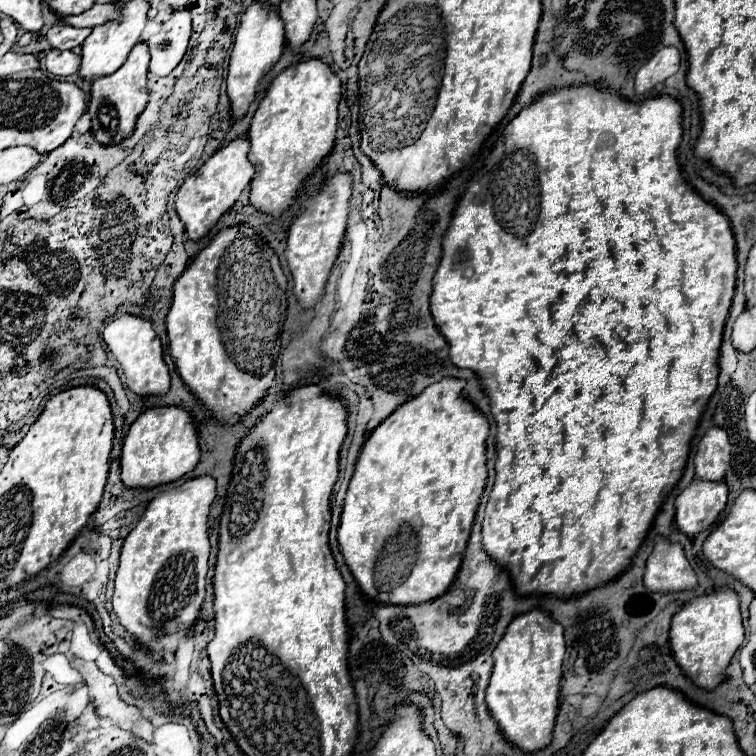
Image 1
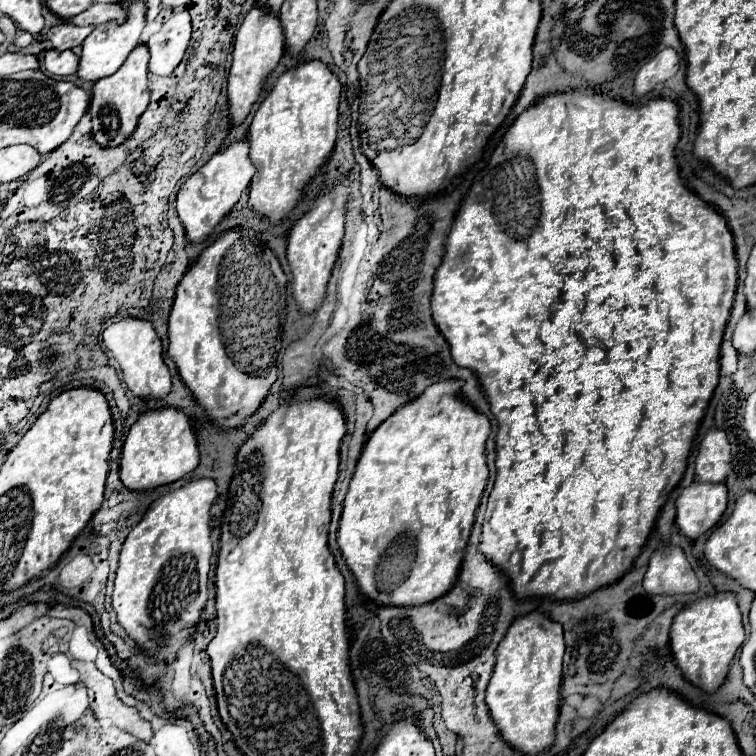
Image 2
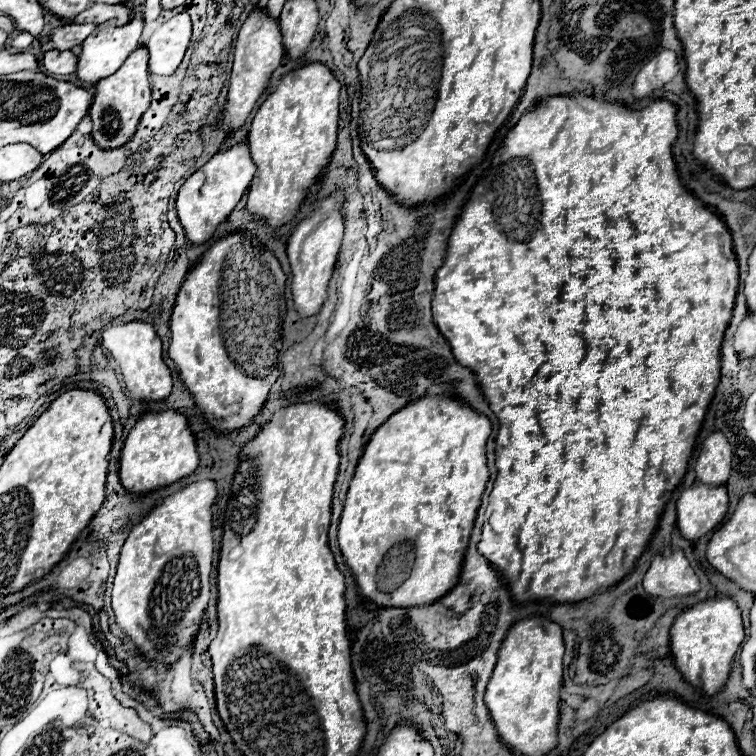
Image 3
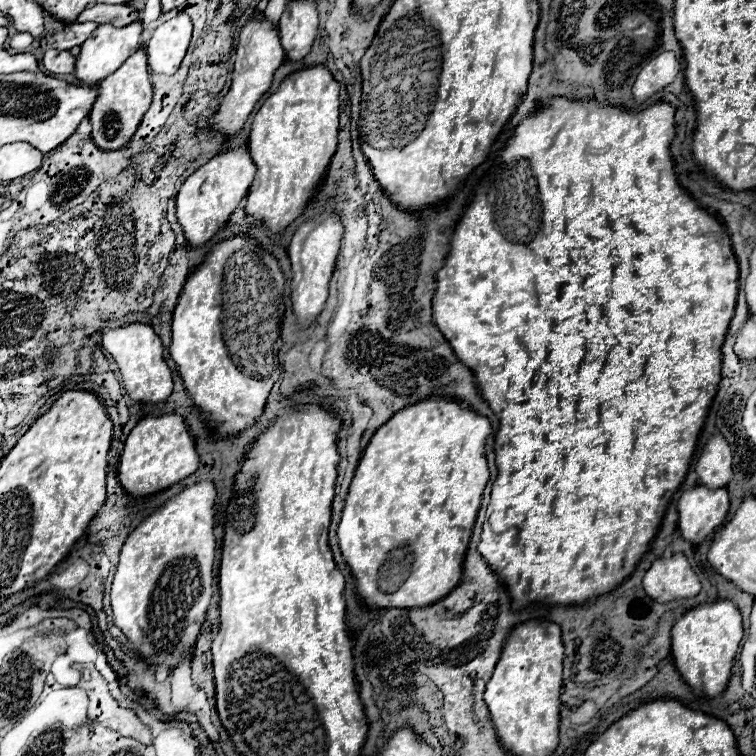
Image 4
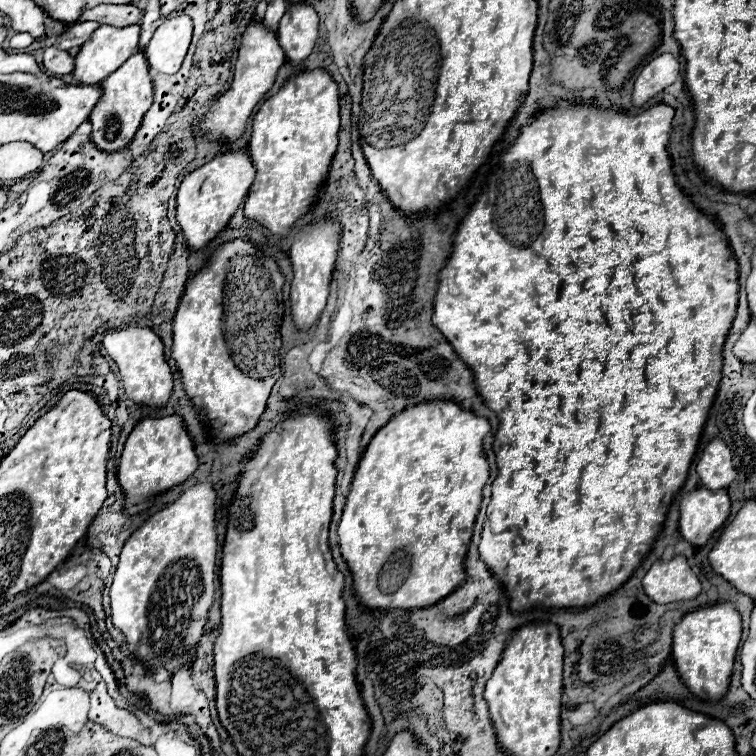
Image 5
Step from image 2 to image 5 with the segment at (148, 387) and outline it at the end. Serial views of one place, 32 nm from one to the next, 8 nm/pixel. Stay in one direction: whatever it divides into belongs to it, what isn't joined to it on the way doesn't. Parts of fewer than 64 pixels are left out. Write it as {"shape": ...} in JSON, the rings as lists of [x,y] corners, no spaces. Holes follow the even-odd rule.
{"shape":[[[128,326],[122,330],[110,330],[102,340],[108,356],[118,364],[124,392],[136,404],[164,406],[172,394],[172,370],[164,360],[162,340],[146,326]]]}

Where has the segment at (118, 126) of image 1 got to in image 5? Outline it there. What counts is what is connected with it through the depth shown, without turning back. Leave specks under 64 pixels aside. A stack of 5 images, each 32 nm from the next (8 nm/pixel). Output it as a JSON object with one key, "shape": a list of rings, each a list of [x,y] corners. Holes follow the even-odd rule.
{"shape":[[[144,52],[130,56],[114,74],[102,80],[102,96],[90,114],[92,142],[106,152],[124,150],[134,138],[146,110],[152,106],[152,80],[148,74],[148,62]]]}

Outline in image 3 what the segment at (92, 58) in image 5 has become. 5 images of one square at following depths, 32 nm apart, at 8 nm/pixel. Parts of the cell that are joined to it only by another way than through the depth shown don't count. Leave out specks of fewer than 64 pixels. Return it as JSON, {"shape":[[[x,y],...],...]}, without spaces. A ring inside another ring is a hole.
{"shape":[[[136,6],[136,14],[132,16],[132,20],[124,26],[112,26],[112,24],[98,24],[96,30],[84,40],[82,44],[82,52],[78,56],[78,78],[84,82],[96,82],[102,80],[106,76],[112,76],[122,64],[124,60],[140,46],[140,34],[144,28],[144,18],[142,18],[142,6]]]}

